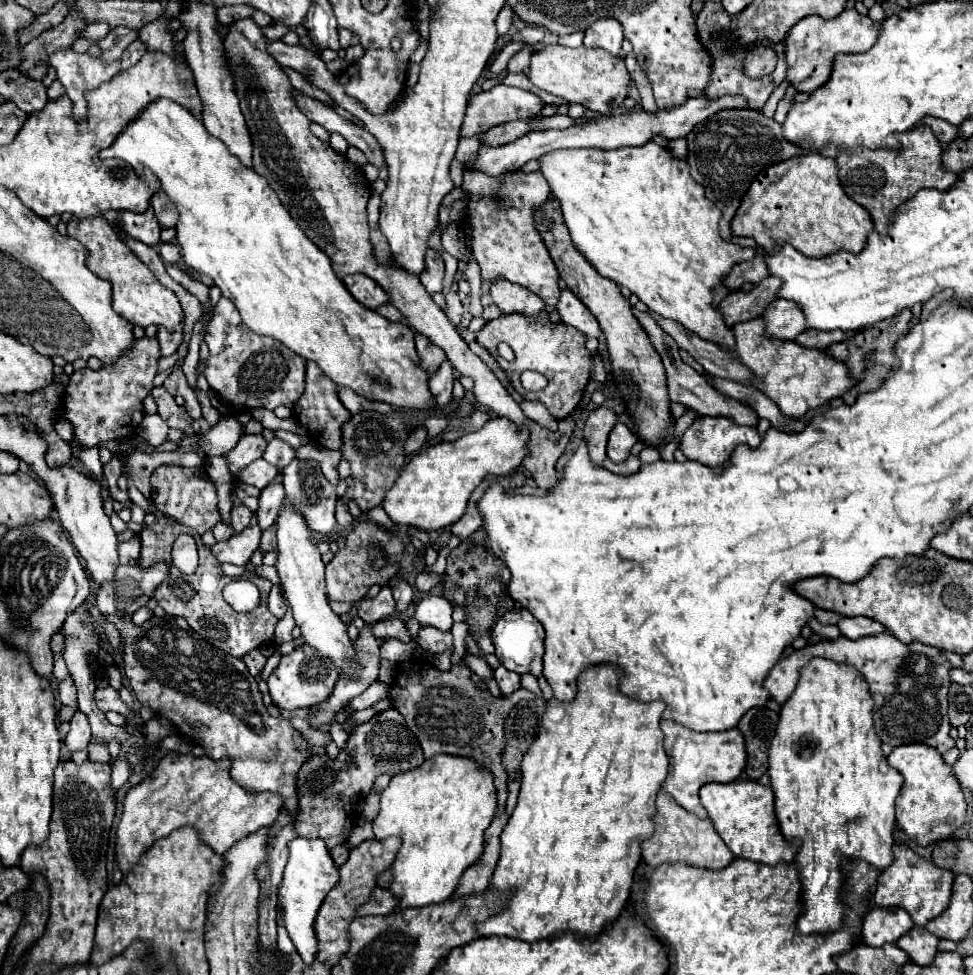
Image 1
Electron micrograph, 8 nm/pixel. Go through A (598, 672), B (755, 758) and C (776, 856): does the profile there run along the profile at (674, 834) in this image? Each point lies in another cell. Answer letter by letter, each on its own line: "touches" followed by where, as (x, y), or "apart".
A: touches (654, 823)
B: apart
C: touches (720, 836)

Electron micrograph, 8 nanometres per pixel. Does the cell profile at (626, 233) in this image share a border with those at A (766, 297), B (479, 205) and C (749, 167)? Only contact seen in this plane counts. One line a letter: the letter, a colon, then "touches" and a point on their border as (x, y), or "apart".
A: touches (722, 314)
B: touches (546, 181)
C: touches (708, 199)

